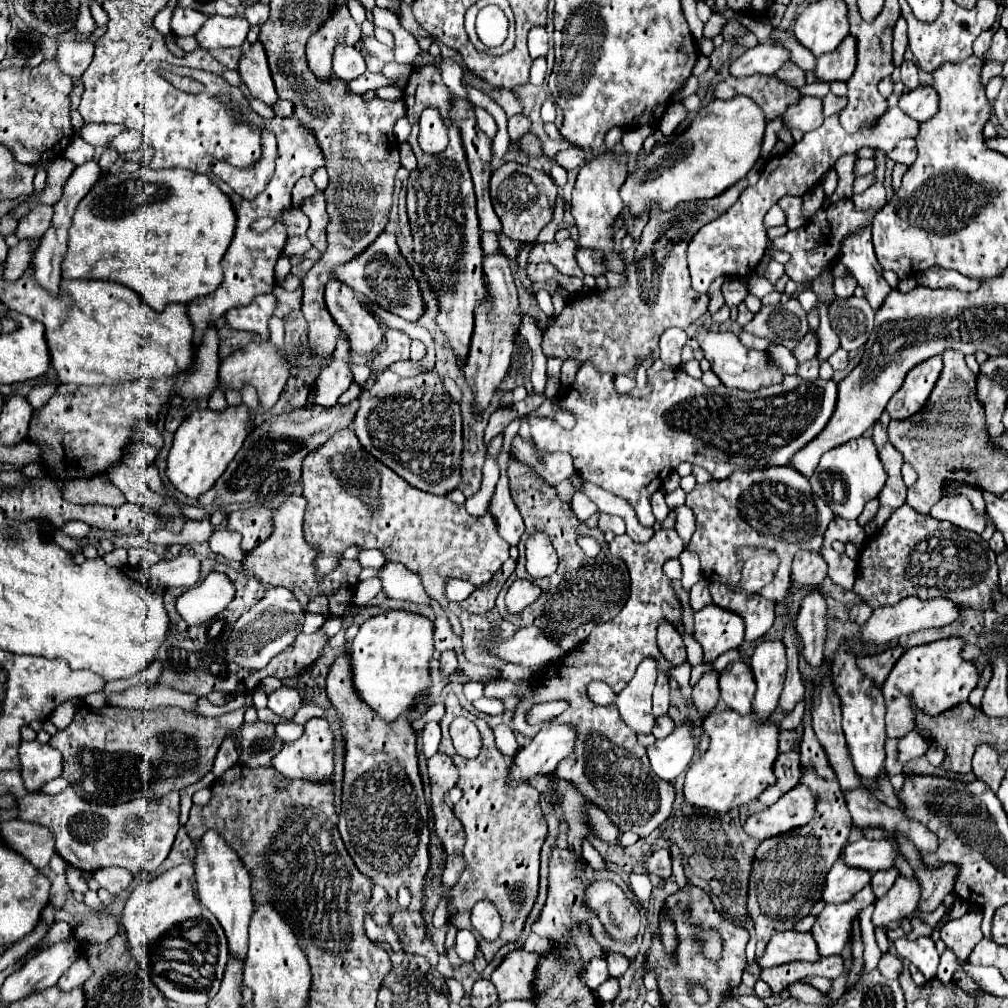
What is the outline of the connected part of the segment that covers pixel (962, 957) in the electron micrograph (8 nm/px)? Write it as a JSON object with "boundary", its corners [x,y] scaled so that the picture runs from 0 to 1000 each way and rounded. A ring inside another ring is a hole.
{"boundary":[[[967,902],[967,904],[957,906],[953,912],[941,914],[934,922],[934,934],[947,945],[951,957],[959,955],[963,941],[975,932],[973,912],[975,912],[975,906]]]}

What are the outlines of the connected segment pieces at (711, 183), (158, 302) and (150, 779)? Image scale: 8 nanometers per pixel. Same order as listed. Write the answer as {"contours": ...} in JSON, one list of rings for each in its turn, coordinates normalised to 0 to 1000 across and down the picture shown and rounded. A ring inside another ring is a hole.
{"contours":[[[[729,96],[725,100],[705,100],[701,106],[695,106],[689,114],[689,118],[684,122],[684,126],[668,136],[666,140],[654,142],[646,152],[642,152],[638,158],[634,158],[628,166],[628,170],[622,174],[622,180],[616,186],[616,197],[620,201],[622,211],[628,219],[636,217],[638,213],[644,213],[648,205],[654,209],[670,207],[674,201],[688,201],[688,199],[699,199],[703,195],[711,195],[721,186],[729,184],[733,178],[737,178],[743,168],[753,158],[755,140],[759,132],[759,116],[757,110],[743,98],[743,96]]],[[[136,168],[134,172],[120,172],[120,174],[112,174],[112,172],[104,172],[100,174],[100,178],[90,186],[90,191],[86,191],[86,195],[82,195],[82,199],[76,203],[70,225],[68,225],[68,235],[66,235],[66,251],[63,255],[61,261],[61,275],[63,277],[94,277],[94,279],[112,279],[118,283],[124,283],[128,287],[132,287],[150,307],[154,309],[162,309],[168,301],[188,301],[195,295],[203,295],[209,293],[221,279],[221,269],[219,269],[219,257],[231,237],[233,231],[233,209],[229,199],[223,195],[223,191],[205,176],[205,174],[197,174],[191,172],[188,168]]],[[[250,698],[205,713],[178,701],[132,705],[116,701],[92,703],[82,699],[72,715],[51,731],[49,739],[63,749],[61,769],[88,797],[116,799],[138,791],[158,793],[168,785],[178,785],[201,773],[211,763],[211,753],[219,735],[241,717],[241,707],[247,701]],[[162,771],[168,771],[168,775],[162,775]]]]}

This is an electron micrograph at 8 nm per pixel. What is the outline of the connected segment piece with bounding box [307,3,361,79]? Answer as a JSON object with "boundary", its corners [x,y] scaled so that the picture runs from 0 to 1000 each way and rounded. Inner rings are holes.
{"boundary":[[[334,3],[328,17],[311,33],[305,41],[305,61],[309,70],[316,78],[324,78],[328,74],[328,59],[334,43],[352,45],[358,37],[358,27],[348,19],[344,7]]]}

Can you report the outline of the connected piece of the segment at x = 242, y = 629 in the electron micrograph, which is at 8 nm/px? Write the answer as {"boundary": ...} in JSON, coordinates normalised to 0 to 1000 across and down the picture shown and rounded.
{"boundary":[[[269,582],[263,586],[263,590],[255,596],[253,602],[249,602],[245,608],[241,608],[235,614],[229,628],[225,630],[223,648],[237,662],[247,666],[257,666],[275,648],[279,648],[283,642],[287,642],[293,636],[293,632],[299,628],[301,614],[303,614],[303,606],[299,604],[293,590],[283,582]]]}

